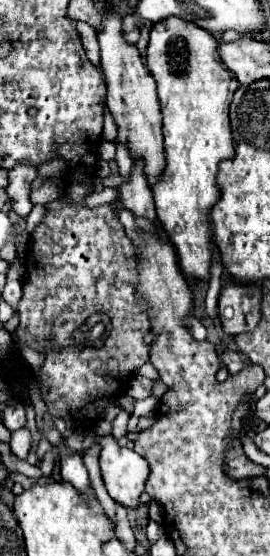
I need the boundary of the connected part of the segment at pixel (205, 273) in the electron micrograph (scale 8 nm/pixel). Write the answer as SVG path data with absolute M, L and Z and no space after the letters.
M165 18L153 24L145 56L147 68L157 80L167 156L167 168L153 186L155 208L159 222L179 252L181 270L199 280L209 280L213 258L209 212L219 200L215 186L217 164L235 154L229 128L229 104L239 82L221 62L217 46L217 40L207 30L181 18Z

